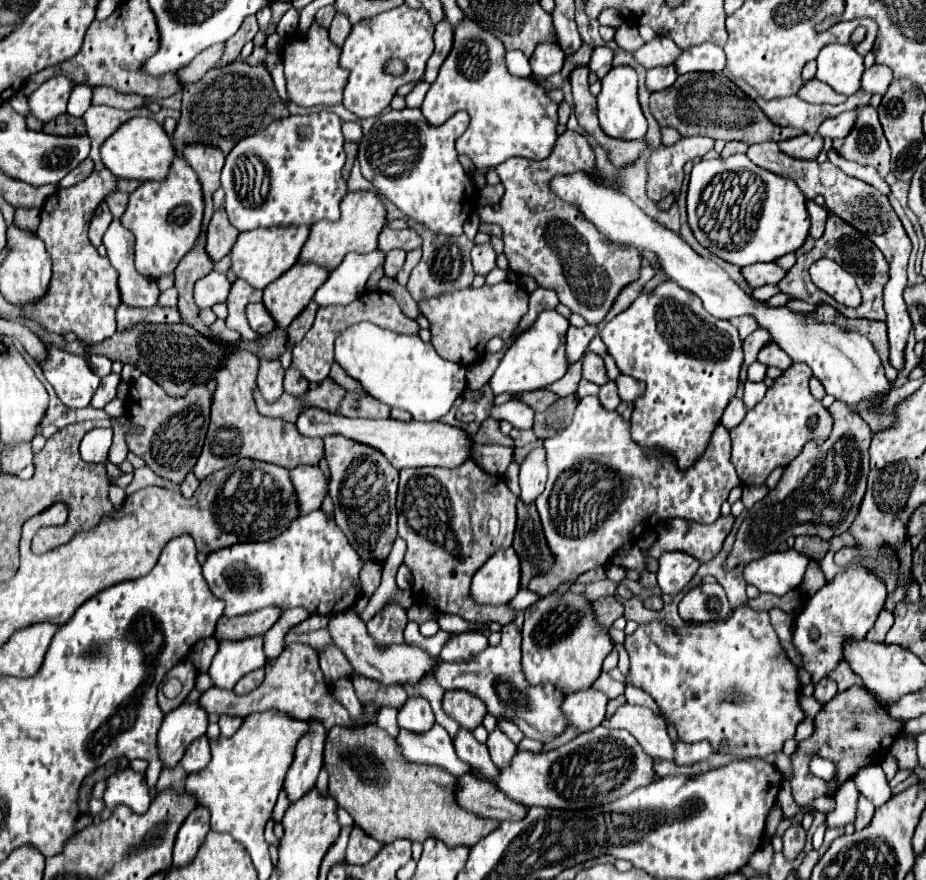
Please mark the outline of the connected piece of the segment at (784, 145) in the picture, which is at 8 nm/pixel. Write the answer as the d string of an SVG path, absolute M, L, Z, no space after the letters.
M800 134L796 138L788 138L788 140L782 140L778 146L784 154L792 156L792 158L800 158L800 160L814 160L818 156L818 152L822 150L822 144L824 140L814 134Z

